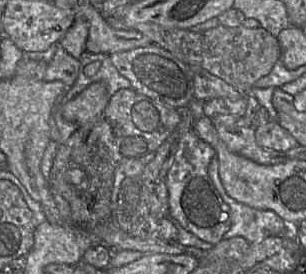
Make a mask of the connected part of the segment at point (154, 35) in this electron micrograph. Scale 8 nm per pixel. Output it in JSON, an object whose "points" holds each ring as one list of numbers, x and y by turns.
{"points":[[106,16,107,23,115,29,135,29,148,37,152,43,171,52,188,65,196,64,218,76,242,93,249,93,254,84,268,75,281,60,278,38,262,27,246,28,243,25,227,27,218,25,205,31,166,28,155,23,142,22,133,28,126,25,124,18]]}

